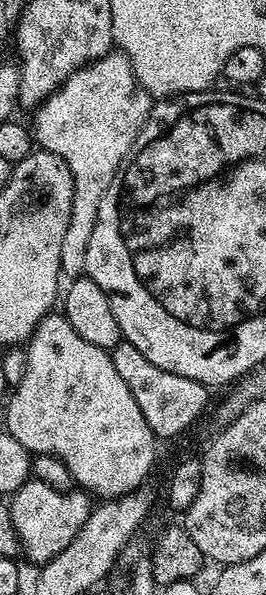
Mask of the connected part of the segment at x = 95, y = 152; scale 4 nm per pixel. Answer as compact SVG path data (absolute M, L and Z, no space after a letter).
M112 52L73 72L73 76L64 80L34 111L34 145L38 149L61 156L61 160L69 164L69 172L73 176L72 214L69 216L69 224L61 245L60 268L64 279L74 280L84 273L85 252L89 252L89 239L93 237L93 224L97 224L97 212L101 212L101 200L105 200L105 192L109 192L113 176L117 176L117 172L127 161L127 154L142 132L147 117L151 114L152 105L152 95L148 94L147 89L137 80L127 55Z

